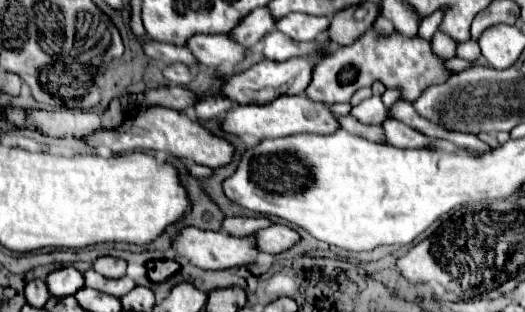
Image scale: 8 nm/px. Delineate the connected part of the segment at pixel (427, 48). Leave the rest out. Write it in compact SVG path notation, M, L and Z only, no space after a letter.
M370 28L354 44L338 46L332 54L322 58L320 64L316 64L312 84L308 86L308 96L324 104L344 102L350 100L356 90L372 86L376 80L380 80L386 88L398 88L400 100L412 102L418 100L428 86L442 84L452 76L452 72L444 64L446 60L432 52L430 40L424 40L418 34L408 38L394 30L392 34L384 36Z

